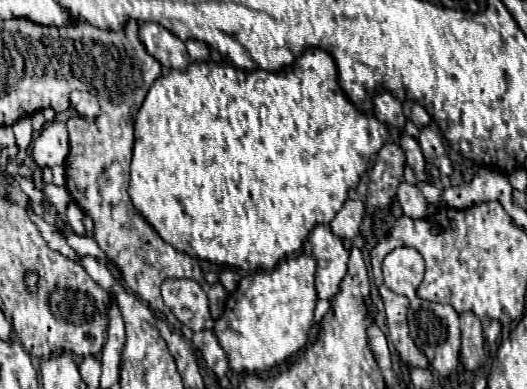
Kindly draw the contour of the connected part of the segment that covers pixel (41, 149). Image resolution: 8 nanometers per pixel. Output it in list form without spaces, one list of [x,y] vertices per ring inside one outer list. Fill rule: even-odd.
[[[50,122],[42,128],[42,134],[32,142],[32,156],[40,168],[52,168],[64,164],[68,156],[68,130],[64,122]]]

